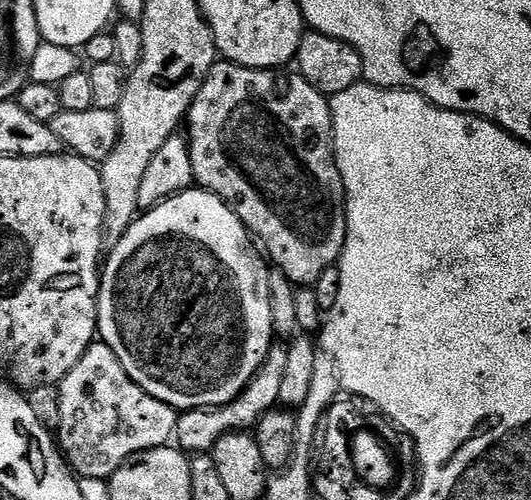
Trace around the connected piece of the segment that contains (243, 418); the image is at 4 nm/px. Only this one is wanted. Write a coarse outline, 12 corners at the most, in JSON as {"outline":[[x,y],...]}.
{"outline":[[272,343],[236,400],[176,419],[174,443],[207,454],[279,404],[286,347]]}

